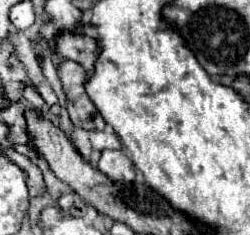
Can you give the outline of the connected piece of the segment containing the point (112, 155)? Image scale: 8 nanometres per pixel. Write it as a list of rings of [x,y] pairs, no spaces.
[[[105,149],[101,153],[99,171],[105,173],[111,181],[133,183],[133,179],[135,179],[135,167],[133,167],[131,159],[125,155],[125,151],[121,151],[121,149]]]

